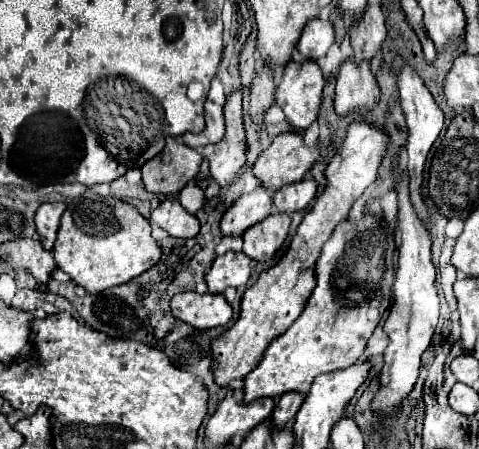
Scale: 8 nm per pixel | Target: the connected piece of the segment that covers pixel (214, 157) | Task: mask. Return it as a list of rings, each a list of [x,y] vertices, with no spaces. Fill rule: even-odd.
[[[234,91],[226,97],[224,105],[226,115],[226,135],[216,145],[206,145],[202,155],[210,163],[210,175],[220,185],[226,187],[232,183],[236,173],[246,163],[246,139],[242,125],[242,91]]]

